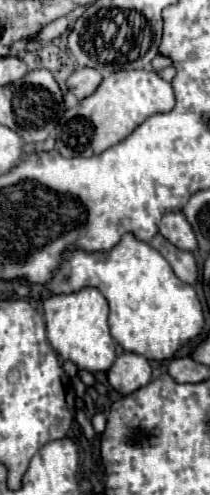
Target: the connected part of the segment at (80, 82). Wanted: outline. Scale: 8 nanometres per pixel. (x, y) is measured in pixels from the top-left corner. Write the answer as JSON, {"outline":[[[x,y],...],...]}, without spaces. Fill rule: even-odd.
{"outline":[[[83,67],[83,69],[77,69],[77,71],[71,73],[71,77],[67,79],[67,87],[77,99],[85,99],[99,87],[101,79],[103,77],[101,77],[101,73],[97,69]]]}

